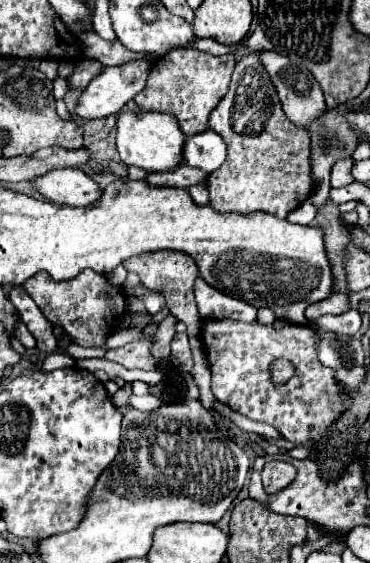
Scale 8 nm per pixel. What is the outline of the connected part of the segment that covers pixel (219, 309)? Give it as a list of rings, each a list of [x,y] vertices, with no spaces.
[[[198,278],[194,284],[194,296],[196,296],[196,306],[200,316],[208,320],[232,318],[238,322],[254,322],[258,316],[258,310],[254,306],[238,298],[226,296],[220,290],[214,290],[202,278]]]

